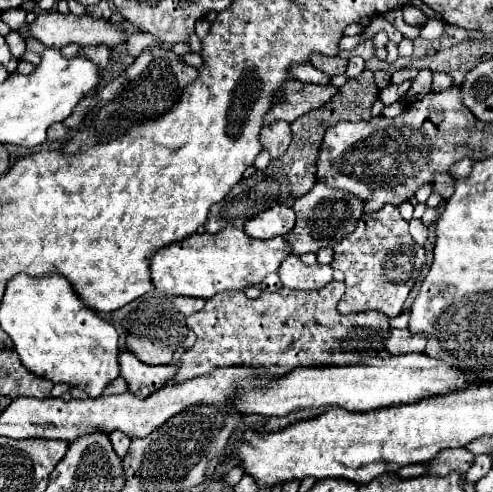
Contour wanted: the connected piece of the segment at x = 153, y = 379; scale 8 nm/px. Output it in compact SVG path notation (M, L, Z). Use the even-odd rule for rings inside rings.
M126 347L120 349L118 363L120 363L120 377L128 381L130 391L138 397L152 395L152 391L156 391L176 371L174 365L156 365L156 367L144 365Z

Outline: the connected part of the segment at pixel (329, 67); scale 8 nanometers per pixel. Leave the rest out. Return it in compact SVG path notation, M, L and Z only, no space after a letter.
M312 53L310 55L310 63L316 67L316 69L320 69L322 73L326 73L326 75L340 75L340 73L344 73L346 71L346 65L348 65L348 59L344 59L344 57L340 57L340 55L336 55L336 57L322 57L320 53Z

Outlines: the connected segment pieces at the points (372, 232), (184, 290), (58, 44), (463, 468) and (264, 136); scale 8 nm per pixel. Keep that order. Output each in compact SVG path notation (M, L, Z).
M384 205L376 213L366 213L356 231L334 247L332 269L340 269L346 277L346 293L338 303L340 313L346 315L374 309L388 317L400 315L402 305L418 281L424 263L424 249L408 237L408 221L400 217L398 207Z
M228 227L216 235L194 233L184 241L156 251L150 263L152 281L158 291L168 295L200 297L210 299L220 291L242 291L258 285L268 273L276 273L280 263L292 253L284 237L274 239L252 239L242 229Z
M48 11L48 13L42 13L34 19L34 23L30 25L22 25L18 29L18 33L24 37L24 39L36 39L40 43L44 43L46 47L52 47L52 49L62 49L64 45L70 45L70 43L78 43L78 45L108 45L108 47L114 47L114 45L120 45L124 43L124 33L112 23L112 21L100 21L100 19L94 19L94 17L76 17L76 15L62 15L58 11Z
M464 447L446 449L444 453L440 453L440 457L436 457L436 461L428 463L428 473L430 475L448 475L452 471L458 471L464 475L472 463L474 463L474 455L468 449L464 449Z
M276 121L268 127L262 127L260 143L270 153L272 159L278 159L286 151L286 145L288 145L288 123Z

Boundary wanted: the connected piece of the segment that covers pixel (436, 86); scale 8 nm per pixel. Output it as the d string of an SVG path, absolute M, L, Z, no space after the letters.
M434 73L434 77L432 77L432 91L440 93L440 91L444 91L448 87L452 87L452 79L446 73Z

